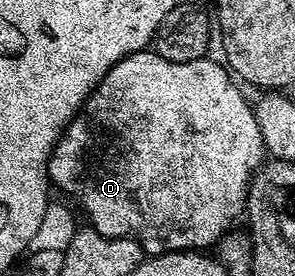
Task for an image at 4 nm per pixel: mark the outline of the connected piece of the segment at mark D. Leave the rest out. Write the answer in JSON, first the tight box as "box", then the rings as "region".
{"box":[46,49,260,257],"region":[[[152,49],[135,51],[114,66],[114,75],[105,75],[98,82],[98,88],[86,99],[84,110],[66,124],[58,142],[54,144],[53,151],[50,152],[50,159],[46,162],[46,174],[53,186],[55,183],[64,194],[71,195],[78,202],[78,207],[86,214],[87,221],[91,223],[87,224],[94,234],[103,235],[105,239],[132,239],[147,256],[153,257],[163,253],[213,248],[218,240],[231,230],[230,222],[237,211],[239,214],[243,210],[252,182],[250,174],[258,163],[260,136],[253,110],[249,106],[246,108],[241,93],[234,88],[235,80],[228,74],[227,68],[221,62],[218,63],[213,63],[210,57],[193,59],[187,63],[173,63],[164,61]]]}

